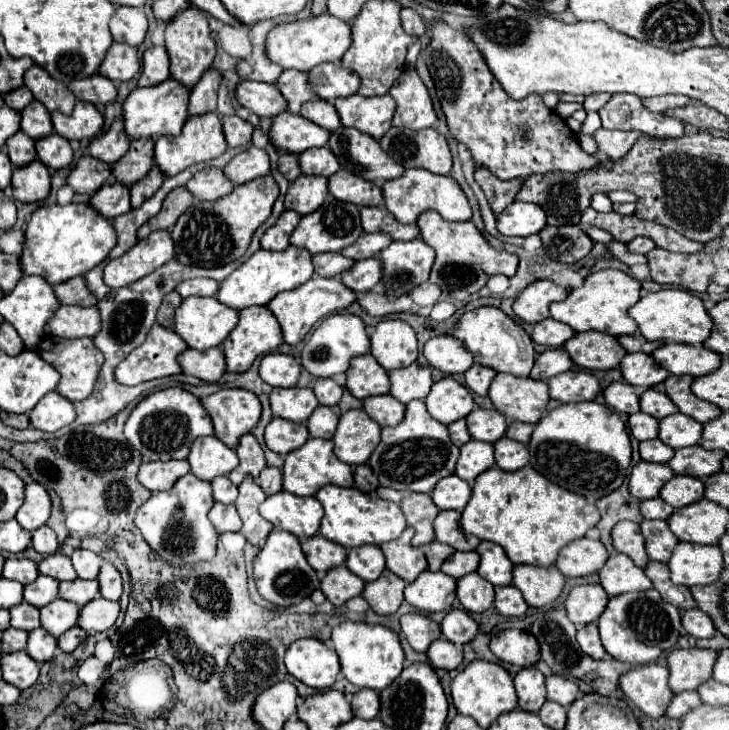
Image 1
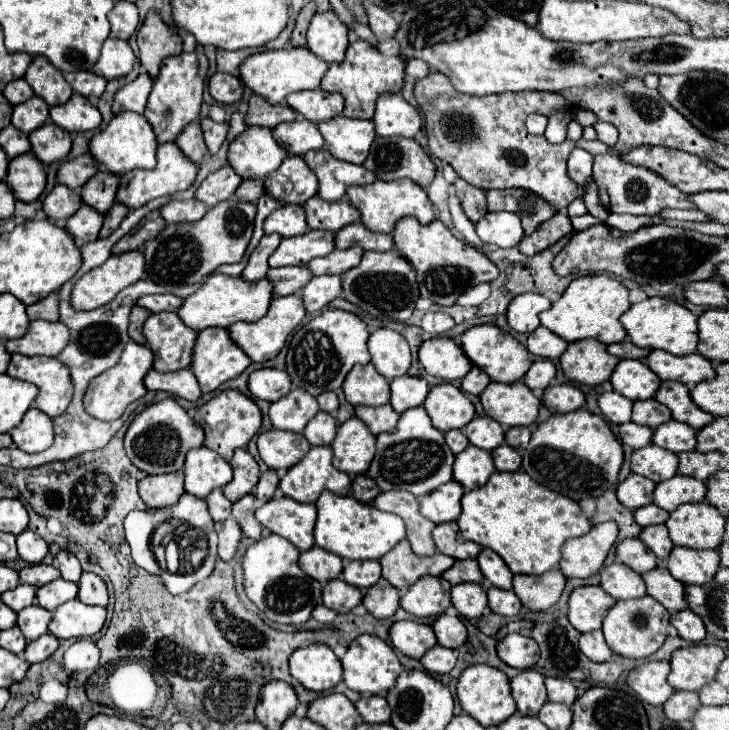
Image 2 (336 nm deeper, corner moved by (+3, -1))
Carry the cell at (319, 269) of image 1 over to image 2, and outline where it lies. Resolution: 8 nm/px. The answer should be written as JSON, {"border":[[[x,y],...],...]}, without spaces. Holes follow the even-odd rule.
{"border":[[[285,266],[285,268],[271,268],[265,278],[273,284],[275,296],[289,296],[289,294],[299,294],[301,288],[313,276],[307,266]]]}

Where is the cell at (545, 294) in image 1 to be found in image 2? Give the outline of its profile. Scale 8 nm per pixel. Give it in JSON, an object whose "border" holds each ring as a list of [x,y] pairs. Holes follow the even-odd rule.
{"border":[[[521,294],[511,300],[507,310],[507,322],[515,332],[529,334],[539,326],[539,314],[549,310],[551,302],[541,294]]]}

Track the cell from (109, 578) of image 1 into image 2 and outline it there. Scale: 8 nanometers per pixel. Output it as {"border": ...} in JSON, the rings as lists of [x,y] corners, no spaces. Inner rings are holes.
{"border":[[[83,572],[81,580],[79,580],[79,594],[77,594],[77,598],[83,604],[107,606],[107,586],[97,574]]]}

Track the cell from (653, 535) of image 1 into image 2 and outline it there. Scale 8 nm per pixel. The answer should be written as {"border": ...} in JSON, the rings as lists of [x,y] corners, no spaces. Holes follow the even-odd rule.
{"border":[[[647,526],[641,530],[639,538],[655,552],[659,560],[665,560],[673,550],[673,542],[667,534],[667,526]]]}

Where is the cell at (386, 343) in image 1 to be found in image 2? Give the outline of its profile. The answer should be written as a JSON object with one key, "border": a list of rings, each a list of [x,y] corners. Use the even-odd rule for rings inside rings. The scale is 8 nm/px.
{"border":[[[379,328],[369,336],[371,362],[381,376],[393,380],[407,374],[411,366],[411,350],[407,340],[389,328]]]}

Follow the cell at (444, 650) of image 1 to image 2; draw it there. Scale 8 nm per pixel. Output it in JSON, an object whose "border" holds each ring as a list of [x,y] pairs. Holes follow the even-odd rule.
{"border":[[[437,644],[429,652],[425,652],[425,656],[421,658],[421,664],[431,674],[449,674],[455,666],[455,660],[457,660],[455,650],[449,650],[449,648]]]}

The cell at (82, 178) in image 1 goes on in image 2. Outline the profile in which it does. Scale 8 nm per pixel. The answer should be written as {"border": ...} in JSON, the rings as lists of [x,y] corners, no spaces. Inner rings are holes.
{"border":[[[55,186],[45,198],[43,198],[43,212],[51,222],[57,226],[63,226],[69,216],[73,216],[81,208],[81,196],[77,190],[65,188],[65,186]]]}

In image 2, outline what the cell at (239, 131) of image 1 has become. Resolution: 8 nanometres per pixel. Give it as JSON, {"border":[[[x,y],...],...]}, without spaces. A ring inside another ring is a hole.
{"border":[[[199,118],[199,124],[201,124],[201,130],[203,130],[203,138],[205,138],[205,144],[209,148],[211,154],[217,154],[217,150],[221,148],[225,136],[227,136],[227,130],[229,130],[229,124],[217,124],[209,118]]]}

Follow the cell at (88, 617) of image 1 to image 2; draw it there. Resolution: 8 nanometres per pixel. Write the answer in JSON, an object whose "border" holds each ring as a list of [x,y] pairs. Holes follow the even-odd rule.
{"border":[[[75,598],[61,604],[61,608],[53,612],[53,618],[49,622],[49,632],[59,640],[93,636],[103,628],[105,614],[107,614],[105,608],[87,606]]]}

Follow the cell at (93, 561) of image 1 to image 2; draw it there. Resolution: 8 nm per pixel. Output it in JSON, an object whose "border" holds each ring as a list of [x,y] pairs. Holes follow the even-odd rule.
{"border":[[[59,550],[57,556],[55,556],[55,564],[61,572],[61,578],[69,580],[69,582],[79,582],[79,576],[81,576],[81,566],[79,566],[79,560],[67,552],[67,550]]]}

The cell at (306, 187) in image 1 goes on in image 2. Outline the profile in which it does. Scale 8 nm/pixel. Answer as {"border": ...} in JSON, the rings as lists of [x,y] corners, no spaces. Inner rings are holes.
{"border":[[[285,204],[271,212],[263,224],[265,234],[279,234],[283,238],[305,234],[309,228],[305,224],[305,212],[297,204]]]}

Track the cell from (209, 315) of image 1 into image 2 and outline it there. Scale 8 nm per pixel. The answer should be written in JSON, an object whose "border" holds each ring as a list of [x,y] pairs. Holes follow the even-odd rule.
{"border":[[[175,312],[151,314],[143,324],[143,336],[153,352],[153,370],[175,372],[189,368],[189,348],[193,346],[193,328],[185,328]]]}

